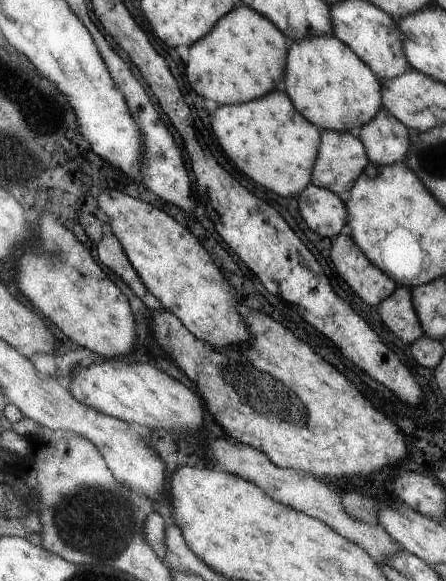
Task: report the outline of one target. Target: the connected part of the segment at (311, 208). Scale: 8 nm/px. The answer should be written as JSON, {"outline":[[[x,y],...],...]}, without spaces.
{"outline":[[[312,183],[297,197],[302,218],[320,237],[333,239],[347,225],[344,197]]]}

